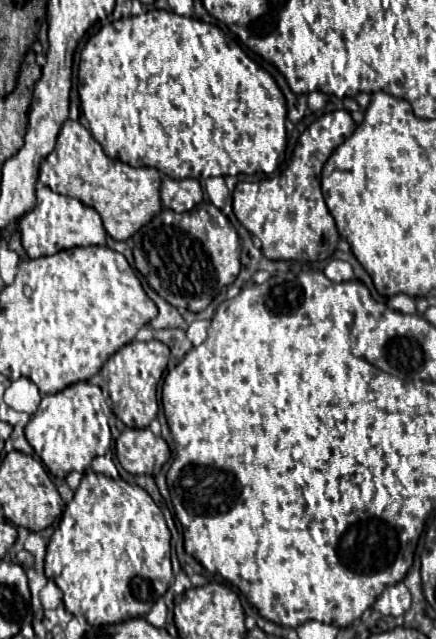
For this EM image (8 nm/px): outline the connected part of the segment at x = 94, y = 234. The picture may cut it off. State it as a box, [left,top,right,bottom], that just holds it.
[19,183,107,259]

